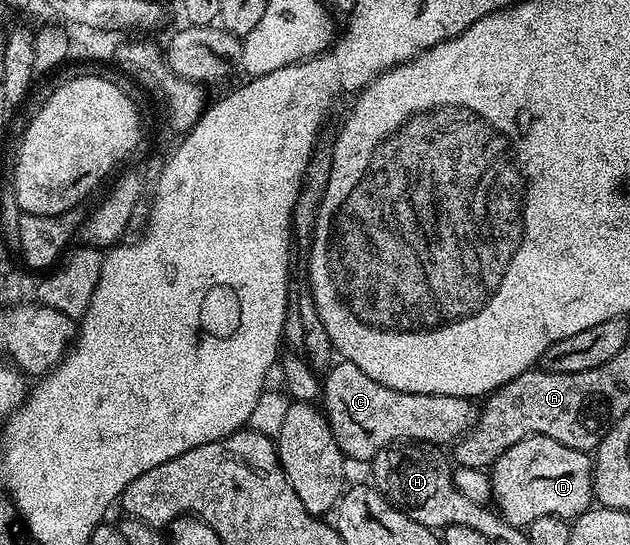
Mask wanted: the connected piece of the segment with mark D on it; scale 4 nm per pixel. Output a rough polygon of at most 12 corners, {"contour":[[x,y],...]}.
{"contour":[[534,436],[490,467],[511,526],[594,502],[585,451]]}

